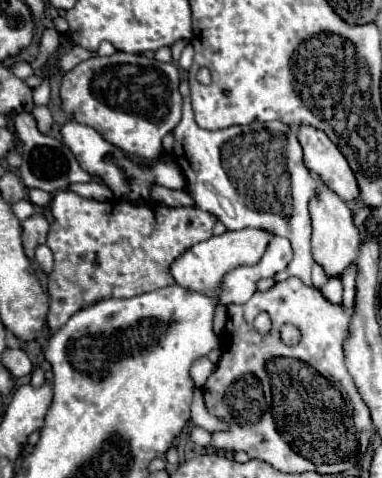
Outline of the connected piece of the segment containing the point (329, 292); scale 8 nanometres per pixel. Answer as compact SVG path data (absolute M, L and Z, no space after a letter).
M324 285L322 293L330 303L340 303L342 301L342 285Z

